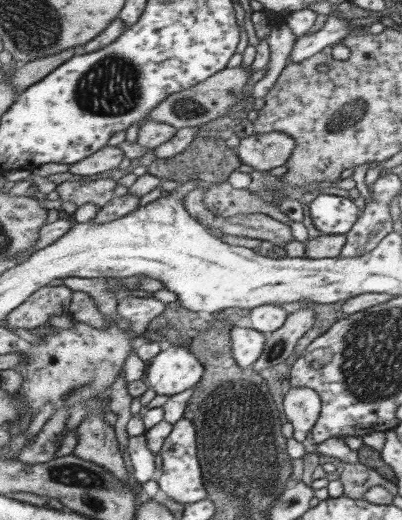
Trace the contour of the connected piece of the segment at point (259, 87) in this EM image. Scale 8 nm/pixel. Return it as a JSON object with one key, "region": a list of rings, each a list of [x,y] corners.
{"region":[[[279,21],[271,26],[265,38],[270,53],[269,60],[262,79],[252,85],[250,95],[253,99],[263,98],[273,85],[273,82],[277,80],[277,77],[285,67],[286,57],[292,50],[292,45],[297,36],[293,35],[287,24]]]}

